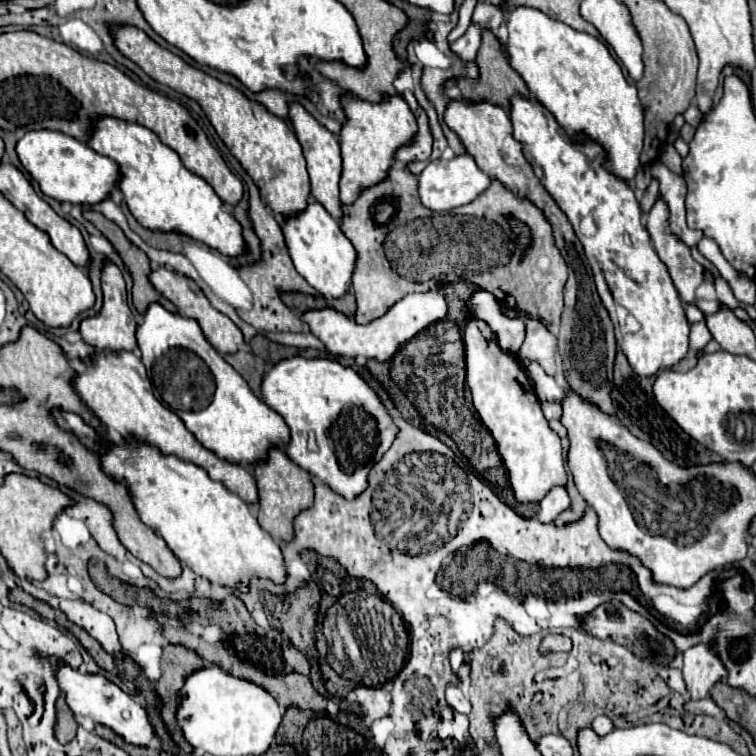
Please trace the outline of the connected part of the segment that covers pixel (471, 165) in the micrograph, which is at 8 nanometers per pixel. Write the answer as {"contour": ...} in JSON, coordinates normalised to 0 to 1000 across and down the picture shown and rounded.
{"contour":[[[620,204],[602,206],[599,212],[570,212],[562,225],[552,233],[554,238],[554,262],[562,275],[575,280],[589,280],[594,275],[604,275],[612,270],[620,270],[626,262],[631,262],[649,241],[647,233],[642,233],[639,225],[628,217],[628,212]]]}

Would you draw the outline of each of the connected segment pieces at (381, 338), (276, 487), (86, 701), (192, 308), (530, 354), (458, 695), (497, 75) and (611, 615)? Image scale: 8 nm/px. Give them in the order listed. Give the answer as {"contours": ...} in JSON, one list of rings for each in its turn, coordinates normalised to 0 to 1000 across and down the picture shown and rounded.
{"contours":[[[[578,384],[567,386],[549,386],[538,389],[530,397],[525,397],[520,405],[512,407],[507,418],[488,429],[472,429],[470,423],[459,421],[456,415],[440,410],[440,407],[425,407],[425,410],[406,410],[398,415],[398,423],[409,429],[411,442],[417,442],[430,460],[438,468],[446,471],[480,471],[480,474],[496,474],[496,476],[515,476],[536,452],[541,452],[549,442],[562,437],[565,431],[586,423],[591,418],[591,402],[589,394]]],[[[361,590],[353,598],[353,608],[345,614],[335,614],[335,632],[340,638],[340,651],[343,651],[343,677],[340,677],[340,690],[343,696],[356,704],[364,714],[385,714],[388,709],[388,685],[393,677],[401,672],[411,669],[414,661],[414,640],[409,635],[409,627],[398,622],[390,611],[385,611],[374,593]]],[[[75,870],[73,878],[75,878],[75,892],[73,892],[75,905],[78,905],[81,915],[86,918],[89,934],[94,937],[94,942],[102,950],[118,947],[126,955],[147,963],[152,971],[157,971],[171,984],[179,984],[179,987],[194,987],[197,984],[197,979],[202,976],[202,963],[197,958],[192,937],[181,926],[176,926],[171,918],[165,918],[155,905],[149,905],[139,894],[110,892],[107,886],[94,884],[81,870]]],[[[208,354],[208,357],[200,357],[197,360],[197,370],[200,376],[205,378],[205,384],[210,389],[216,389],[224,399],[229,399],[234,405],[234,413],[239,418],[247,418],[247,421],[255,421],[261,423],[261,429],[266,431],[271,447],[276,450],[276,455],[282,455],[282,460],[292,468],[303,468],[303,466],[313,466],[316,458],[321,455],[321,442],[319,437],[306,426],[303,418],[292,415],[290,410],[284,410],[279,405],[279,399],[274,397],[274,392],[269,389],[269,384],[255,373],[250,370],[247,365],[234,365],[231,360],[224,360],[221,354]]],[[[689,413],[689,423],[694,426],[694,452],[689,458],[689,468],[700,476],[710,476],[724,495],[734,495],[737,479],[734,479],[734,460],[737,447],[721,434],[716,423],[700,421],[694,413]]],[[[594,902],[594,905],[591,905],[591,910],[589,910],[589,923],[591,923],[591,931],[594,931],[599,939],[604,939],[604,942],[610,942],[610,944],[620,944],[623,931],[620,931],[620,926],[612,921],[610,910],[604,907],[604,902]]],[[[642,42],[642,48],[636,48],[636,63],[631,69],[631,87],[634,87],[634,103],[628,106],[620,106],[620,103],[612,103],[607,106],[607,119],[610,119],[610,127],[615,135],[631,135],[631,132],[647,132],[652,138],[660,138],[665,140],[668,146],[673,146],[673,130],[679,124],[689,124],[689,127],[697,127],[697,114],[694,108],[689,106],[689,101],[673,87],[668,71],[663,69],[663,61],[655,50],[652,42]]],[[[806,794],[795,802],[790,802],[776,817],[766,817],[769,825],[774,825],[774,836],[779,841],[790,841],[792,847],[811,847],[816,852],[824,852],[829,854],[843,870],[853,873],[853,876],[861,876],[866,881],[885,881],[896,873],[896,857],[893,852],[877,841],[856,817],[851,817],[848,812],[832,807],[829,802],[824,802],[819,794]]]]}

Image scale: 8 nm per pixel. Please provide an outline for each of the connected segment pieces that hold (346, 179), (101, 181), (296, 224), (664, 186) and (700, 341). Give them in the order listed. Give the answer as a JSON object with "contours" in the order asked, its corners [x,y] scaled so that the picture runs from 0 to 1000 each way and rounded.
{"contours":[[[[451,127],[451,143],[456,151],[456,161],[451,164],[448,190],[451,190],[451,267],[464,270],[475,251],[493,246],[509,235],[509,225],[520,214],[520,204],[528,193],[544,188],[552,175],[552,164],[546,148],[530,127],[520,127],[520,132],[509,132],[509,138],[483,138],[483,132],[472,132],[472,127]]],[[[41,172],[22,188],[22,206],[30,222],[52,243],[60,259],[91,270],[128,270],[144,259],[144,251],[157,241],[157,220],[123,201],[115,190],[97,180],[70,172]]],[[[409,265],[403,278],[372,291],[372,304],[390,357],[430,394],[448,394],[464,376],[470,328],[448,304],[448,296],[419,267]]],[[[864,228],[864,233],[874,243],[874,259],[885,272],[888,288],[885,288],[885,304],[896,310],[909,325],[919,325],[927,315],[927,304],[914,304],[906,294],[906,259],[909,259],[909,243],[903,233],[890,228]]],[[[927,423],[927,426],[917,426],[917,429],[914,429],[914,452],[911,452],[914,466],[927,463],[938,450],[940,450],[940,442],[938,442],[938,437],[935,437],[933,423]]]]}

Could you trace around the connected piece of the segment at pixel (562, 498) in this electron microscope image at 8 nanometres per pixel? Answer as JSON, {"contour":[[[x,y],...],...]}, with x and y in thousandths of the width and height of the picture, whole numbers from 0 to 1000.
{"contour":[[[731,643],[721,659],[713,664],[713,672],[710,672],[710,685],[716,690],[729,690],[734,688],[742,677],[747,677],[753,672],[755,661],[753,661],[753,653],[745,643]]]}

